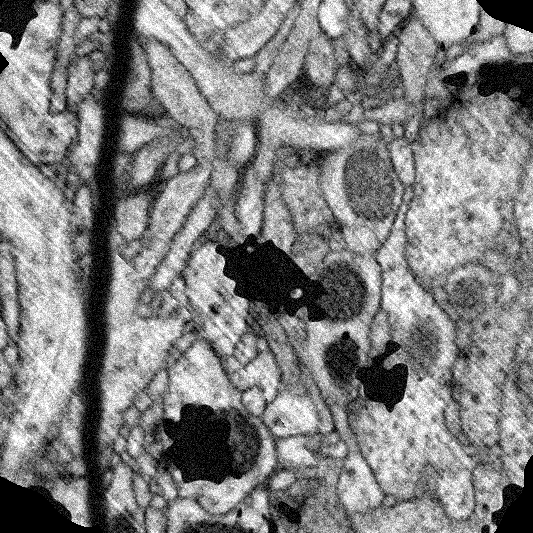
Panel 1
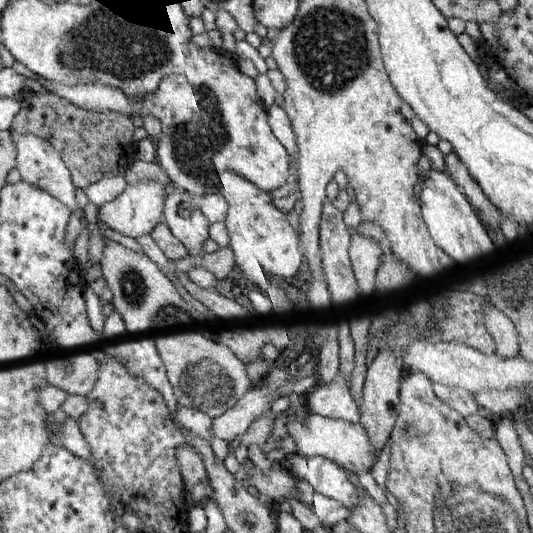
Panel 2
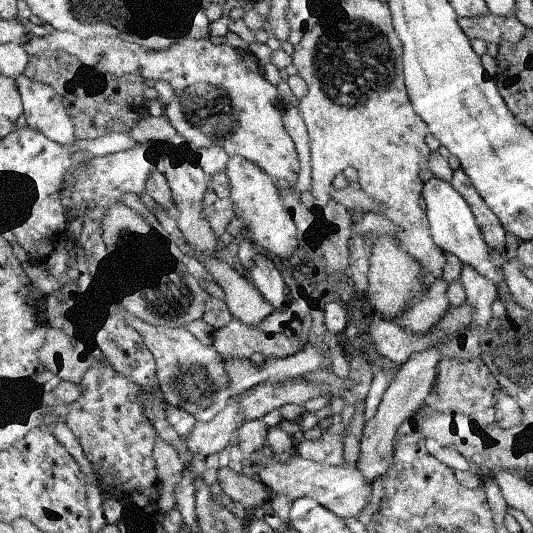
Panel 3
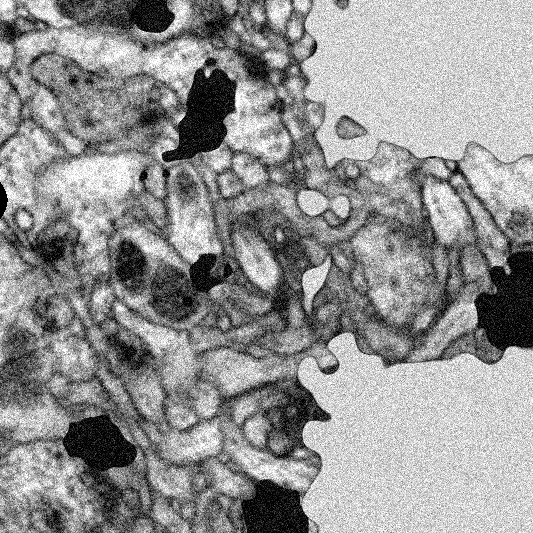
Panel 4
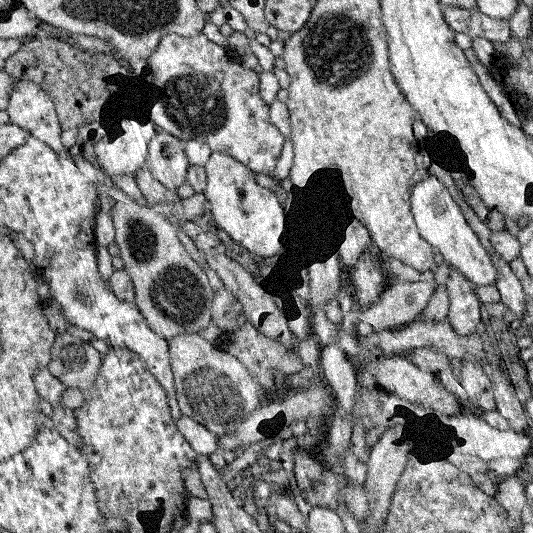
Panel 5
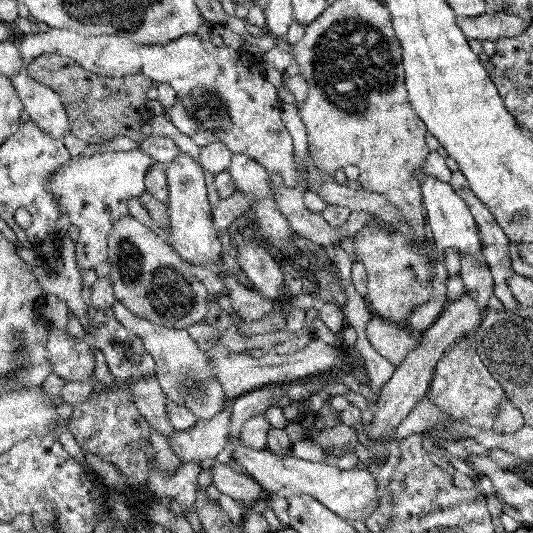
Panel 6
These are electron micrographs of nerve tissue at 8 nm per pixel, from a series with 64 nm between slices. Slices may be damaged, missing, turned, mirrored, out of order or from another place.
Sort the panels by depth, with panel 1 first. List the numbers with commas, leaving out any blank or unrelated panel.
1, 5, 2, 3, 6, 4

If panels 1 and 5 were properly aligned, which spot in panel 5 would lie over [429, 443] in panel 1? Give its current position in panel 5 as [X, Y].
[28, 208]

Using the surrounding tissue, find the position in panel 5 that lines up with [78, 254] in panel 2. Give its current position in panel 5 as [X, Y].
[91, 214]

